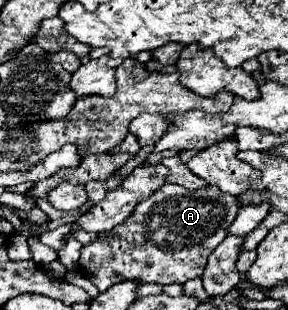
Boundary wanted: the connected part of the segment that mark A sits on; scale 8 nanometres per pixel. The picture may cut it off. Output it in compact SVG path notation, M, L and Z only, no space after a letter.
M164 184L160 190L156 190L148 200L140 202L134 210L134 214L116 226L114 230L98 234L98 238L92 244L82 246L82 254L78 260L78 270L82 276L86 276L94 286L104 292L106 288L132 280L138 284L144 282L156 282L156 284L184 284L190 278L202 276L208 256L214 252L214 248L226 238L230 224L234 222L236 214L240 210L238 196L230 196L216 186L204 186L202 190L186 190L178 184Z

